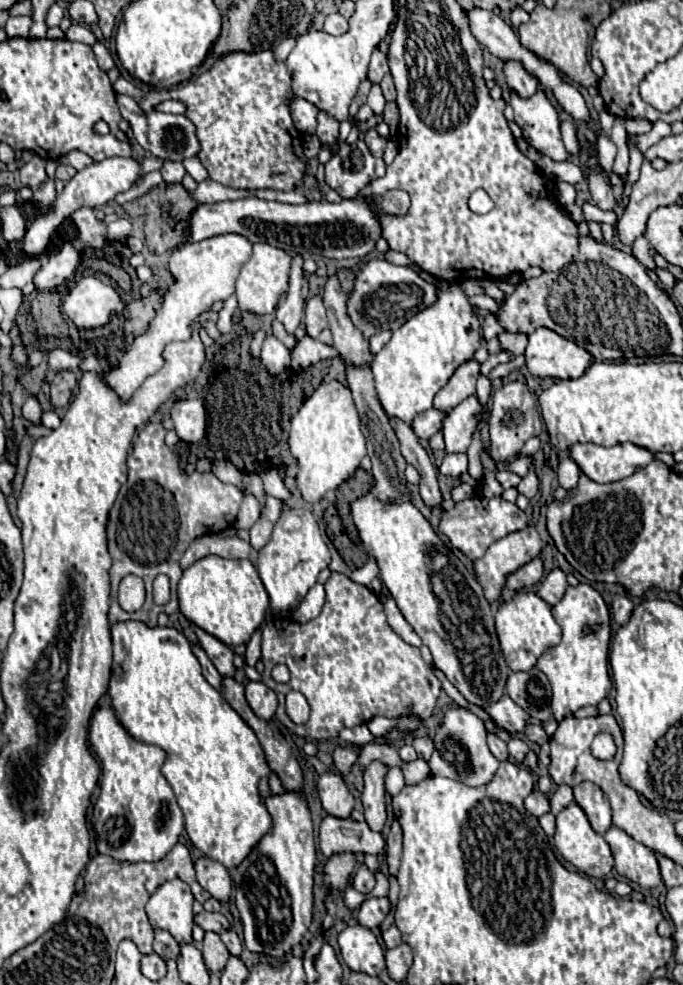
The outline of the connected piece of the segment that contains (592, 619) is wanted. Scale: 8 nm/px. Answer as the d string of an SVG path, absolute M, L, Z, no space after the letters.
M588 584L568 586L558 604L552 606L552 616L562 628L562 640L550 646L540 658L538 668L548 676L552 687L550 708L554 718L564 720L566 712L576 712L586 704L602 702L612 682L608 676L608 646L612 636L610 612L600 592Z

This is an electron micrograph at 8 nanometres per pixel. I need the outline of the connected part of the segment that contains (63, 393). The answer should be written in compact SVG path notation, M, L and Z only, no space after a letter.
M70 370L58 372L50 382L50 402L54 408L66 408L76 388L76 376Z

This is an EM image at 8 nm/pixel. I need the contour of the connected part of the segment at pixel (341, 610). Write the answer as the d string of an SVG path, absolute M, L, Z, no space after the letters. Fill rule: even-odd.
M332 572L330 578L324 584L326 588L326 602L320 612L320 616L298 624L292 618L270 618L262 626L262 656L264 662L264 676L262 682L272 688L278 696L278 710L276 718L294 734L302 738L314 738L314 740L328 740L336 738L342 728L352 728L370 722L374 716L386 716L394 718L398 712L406 712L410 704L414 704L416 712L422 712L422 716L430 718L432 710L436 706L436 698L442 690L440 680L434 676L434 672L426 666L426 662L420 656L420 650L406 644L388 624L386 614L382 608L382 602L374 596L372 590L368 590L362 584L352 582L342 572ZM276 664L286 664L290 670L290 682L288 684L274 684L270 672ZM290 690L298 690L306 696L310 704L310 720L302 726L296 726L284 708L284 696Z

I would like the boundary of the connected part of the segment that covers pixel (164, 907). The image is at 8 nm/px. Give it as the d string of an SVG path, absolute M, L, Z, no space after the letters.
M178 878L168 880L158 892L148 900L146 914L150 924L168 930L176 942L192 942L192 902L194 896L190 886Z

